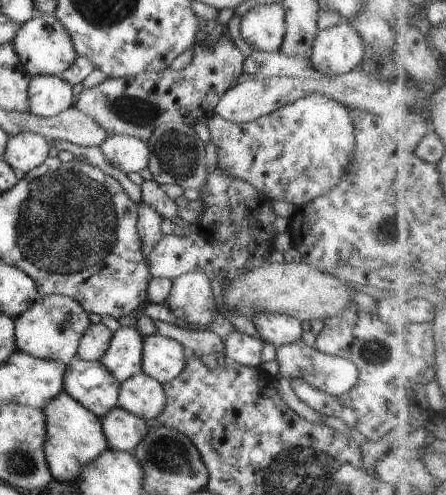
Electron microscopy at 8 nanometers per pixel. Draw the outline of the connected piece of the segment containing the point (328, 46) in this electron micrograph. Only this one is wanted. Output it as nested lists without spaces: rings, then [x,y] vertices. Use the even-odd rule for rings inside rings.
[[[345,22],[318,32],[309,60],[320,74],[332,77],[360,67],[363,53],[360,34]]]

